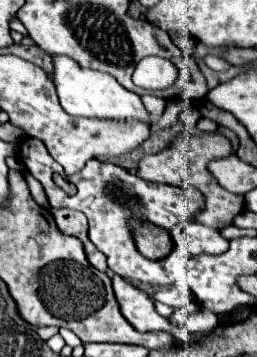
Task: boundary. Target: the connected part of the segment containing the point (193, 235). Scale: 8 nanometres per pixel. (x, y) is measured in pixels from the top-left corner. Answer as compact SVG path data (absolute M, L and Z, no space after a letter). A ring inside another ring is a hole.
M39 139L23 141L19 147L19 159L23 161L25 169L29 169L31 175L43 185L51 207L69 207L85 213L85 217L89 219L89 239L107 257L109 269L113 269L121 277L127 277L131 283L139 281L151 285L173 285L175 283L173 268L182 265L186 267L191 255L201 255L201 253L217 255L217 253L225 253L229 247L229 241L217 229L203 227L189 221L191 215L195 215L203 207L203 195L197 189L181 189L173 185L149 183L139 179L137 175L127 173L123 167L91 159L77 175L71 175L71 183L77 185L77 193L71 197L53 183L53 173L63 173L63 169L47 153L45 145ZM129 219L151 221L153 225L167 229L171 241L175 241L175 249L171 251L171 255L159 261L145 259L137 251L131 231L127 229Z

